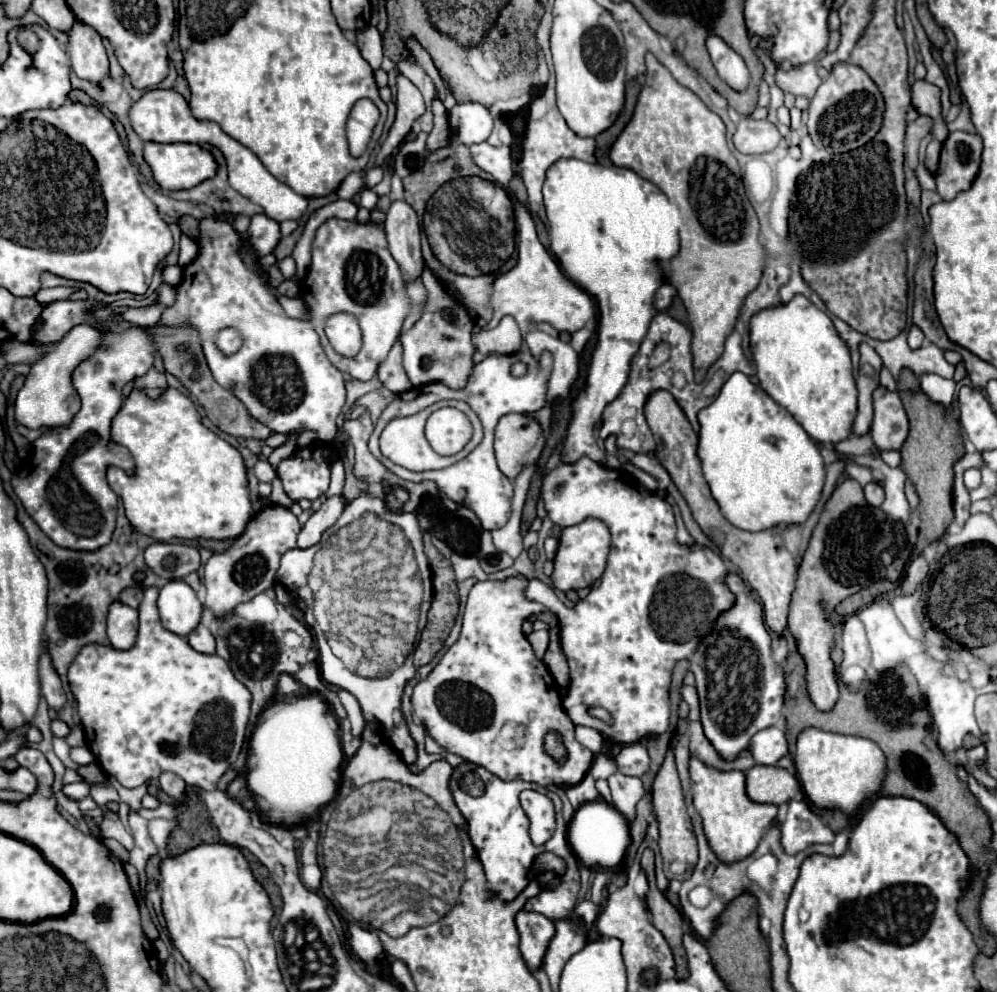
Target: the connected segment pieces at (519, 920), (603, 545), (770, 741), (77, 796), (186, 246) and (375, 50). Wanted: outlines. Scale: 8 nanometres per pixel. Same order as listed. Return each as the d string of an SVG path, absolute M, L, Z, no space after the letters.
M521 910L515 918L517 932L521 936L521 954L529 966L529 970L537 970L543 964L543 956L547 952L549 940L555 934L555 924L539 912Z
M587 518L575 526L569 526L563 530L561 540L559 540L559 550L555 556L555 570L551 574L551 580L555 588L567 592L567 590L579 590L579 588L589 588L595 580L601 578L607 562L611 546L611 534L609 528L605 526L603 520L597 518Z
M765 728L753 736L749 750L758 765L775 766L779 758L787 756L785 732L779 728Z
M77 782L77 784L67 784L63 786L63 794L71 800L83 800L89 796L89 784L87 782Z
M185 234L181 236L181 252L179 252L179 266L181 268L185 268L185 266L189 266L195 258L197 258L197 254L199 254L199 248L197 248L197 244L191 240L191 238L187 238Z
M365 26L365 28L357 30L357 48L373 70L377 70L381 66L381 60L383 60L381 34L377 32L375 26Z

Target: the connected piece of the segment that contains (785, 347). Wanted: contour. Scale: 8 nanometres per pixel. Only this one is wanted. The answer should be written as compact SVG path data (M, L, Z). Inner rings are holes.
M795 296L785 306L761 310L751 318L751 348L757 366L759 386L785 410L789 410L803 430L821 444L837 444L847 440L857 416L857 388L849 358L849 348L839 338L831 318L805 296Z

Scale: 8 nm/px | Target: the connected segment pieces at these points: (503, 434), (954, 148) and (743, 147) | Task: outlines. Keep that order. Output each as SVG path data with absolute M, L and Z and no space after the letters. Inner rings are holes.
M509 414L501 418L495 428L495 458L499 470L509 480L515 480L525 466L537 462L543 444L545 436L531 416Z
M953 132L947 136L943 142L941 150L941 162L939 170L935 174L937 180L937 192L943 200L953 200L961 190L967 190L973 184L973 178L977 176L979 164L981 164L981 138L977 134L967 134L967 132Z
M743 118L733 136L733 144L743 154L765 154L781 142L781 134L769 120Z

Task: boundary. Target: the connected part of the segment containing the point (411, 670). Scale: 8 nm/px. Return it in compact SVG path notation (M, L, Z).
M315 632L315 642L317 642L317 650L319 650L319 670L321 670L321 676L325 682L337 686L337 688L345 688L349 690L351 694L355 694L357 702L361 704L361 710L363 710L363 716L365 716L365 722L379 722L381 724L381 734L385 736L383 740L393 744L393 750L401 756L401 760L411 766L415 764L417 760L417 752L415 752L415 742L407 730L407 724L405 724L405 718L401 714L401 694L403 694L403 688L405 688L405 682L409 678L413 678L415 674L415 666L411 664L411 658L407 658L407 662L397 668L391 676L387 678L381 678L381 680L371 680L371 678L363 678L363 676L357 676L353 674L351 670L347 670L343 666L343 662L331 652L327 640L325 640L325 634L323 632Z

